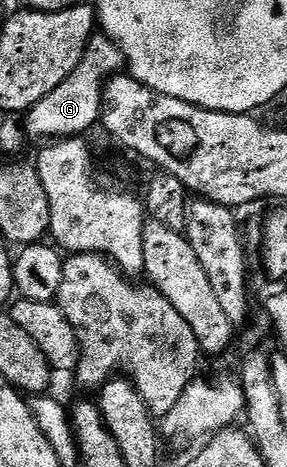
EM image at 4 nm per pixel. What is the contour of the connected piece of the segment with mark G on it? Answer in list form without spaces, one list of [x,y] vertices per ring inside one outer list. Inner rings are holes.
[[[102,32],[92,34],[77,68],[73,68],[73,72],[69,72],[69,76],[65,76],[65,80],[61,80],[61,84],[57,84],[57,88],[49,92],[49,96],[41,96],[41,100],[37,100],[37,104],[33,104],[31,109],[26,111],[26,137],[31,140],[77,138],[86,135],[88,133],[86,130],[91,130],[94,126],[98,127],[105,84],[112,76],[120,73],[124,66],[123,54],[119,46]]]

